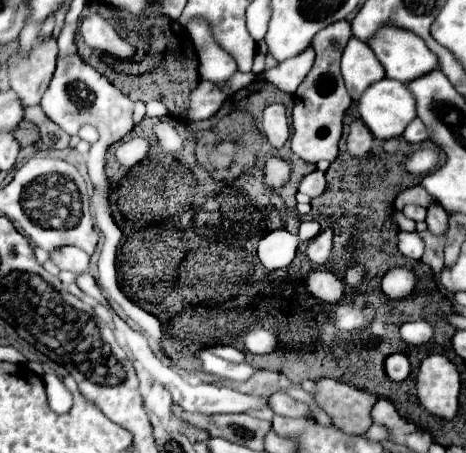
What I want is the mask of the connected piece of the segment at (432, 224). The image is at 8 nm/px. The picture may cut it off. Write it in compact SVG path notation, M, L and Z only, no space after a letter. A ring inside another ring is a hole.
M434 204L428 208L428 218L426 218L426 224L428 224L428 230L436 236L442 236L448 232L448 216L444 212L442 206Z

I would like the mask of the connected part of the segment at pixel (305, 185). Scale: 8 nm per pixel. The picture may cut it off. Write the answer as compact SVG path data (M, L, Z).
M314 170L312 174L304 176L304 180L300 184L300 192L308 194L310 198L320 196L324 192L324 188L326 188L326 180L324 180L324 172L320 172L320 170Z

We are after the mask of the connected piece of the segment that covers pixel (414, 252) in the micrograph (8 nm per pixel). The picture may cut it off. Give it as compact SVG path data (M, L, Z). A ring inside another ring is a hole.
M400 232L398 234L398 250L412 260L420 260L424 254L424 242L418 232Z

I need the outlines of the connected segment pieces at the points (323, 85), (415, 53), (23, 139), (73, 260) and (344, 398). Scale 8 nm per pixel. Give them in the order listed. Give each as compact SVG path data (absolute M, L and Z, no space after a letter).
M340 20L340 22L334 22L334 24L326 26L324 30L320 30L312 40L316 58L314 58L312 70L308 72L308 76L296 90L296 98L302 102L302 110L292 112L294 136L290 140L292 152L306 162L320 162L320 160L334 162L338 156L338 142L342 136L344 112L352 104L352 98L346 92L342 74L340 74L340 56L342 56L342 50L350 36L352 36L350 24L346 20Z
M382 26L368 42L386 70L386 78L412 82L430 70L438 70L438 56L408 30L396 26Z
M22 120L22 122L16 126L16 130L14 130L14 136L16 136L16 140L18 140L20 148L26 148L26 146L30 146L30 144L36 144L36 142L40 140L38 128L36 128L32 122L28 122L28 120Z
M66 246L66 248L60 248L58 252L54 252L50 258L54 260L54 264L56 264L60 270L68 270L68 272L74 272L74 274L84 274L84 272L88 272L90 256L84 254L84 250L80 250L80 248Z
M318 380L316 402L332 416L334 426L346 434L362 434L372 424L370 410L376 398L338 380Z

